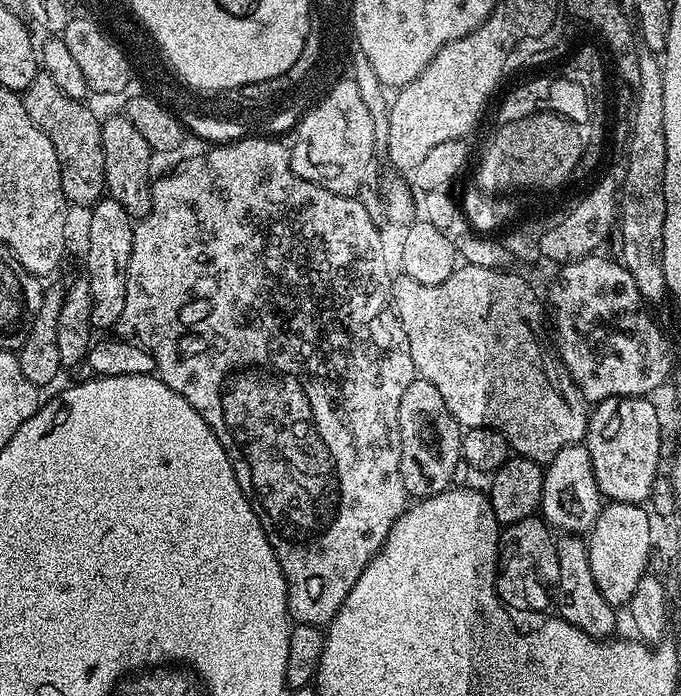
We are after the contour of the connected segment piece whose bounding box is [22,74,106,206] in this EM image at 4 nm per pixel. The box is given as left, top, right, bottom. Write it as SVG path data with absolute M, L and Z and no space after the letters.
M38 74L34 82L25 88L22 99L26 106L26 114L50 138L54 145L54 154L58 154L58 166L62 178L64 198L69 205L85 204L91 206L105 195L104 159L102 158L101 121L87 108L87 103L66 98L58 86L54 86L54 78L47 74Z

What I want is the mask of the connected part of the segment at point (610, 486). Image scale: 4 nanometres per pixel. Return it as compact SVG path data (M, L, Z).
M615 396L599 401L591 409L588 433L582 443L590 450L590 462L594 466L594 478L605 501L618 504L643 505L649 499L660 471L660 416L651 399L642 396Z

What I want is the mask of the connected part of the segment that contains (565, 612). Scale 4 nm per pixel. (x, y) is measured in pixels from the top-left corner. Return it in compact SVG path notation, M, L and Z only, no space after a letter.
M564 534L556 540L558 554L558 586L556 587L556 603L554 605L559 619L570 622L583 635L592 636L597 641L611 637L616 628L617 609L602 598L598 586L594 586L594 574L590 574L590 558L588 557L588 541L580 534Z

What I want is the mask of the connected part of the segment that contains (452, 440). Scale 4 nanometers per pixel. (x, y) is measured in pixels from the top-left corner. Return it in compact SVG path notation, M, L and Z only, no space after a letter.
M417 378L406 386L406 394L402 394L402 403L398 406L398 434L400 435L400 474L402 486L406 486L409 497L423 498L445 492L453 487L456 467L461 467L460 438L462 429L459 422L452 417L442 394L438 394L430 382Z

